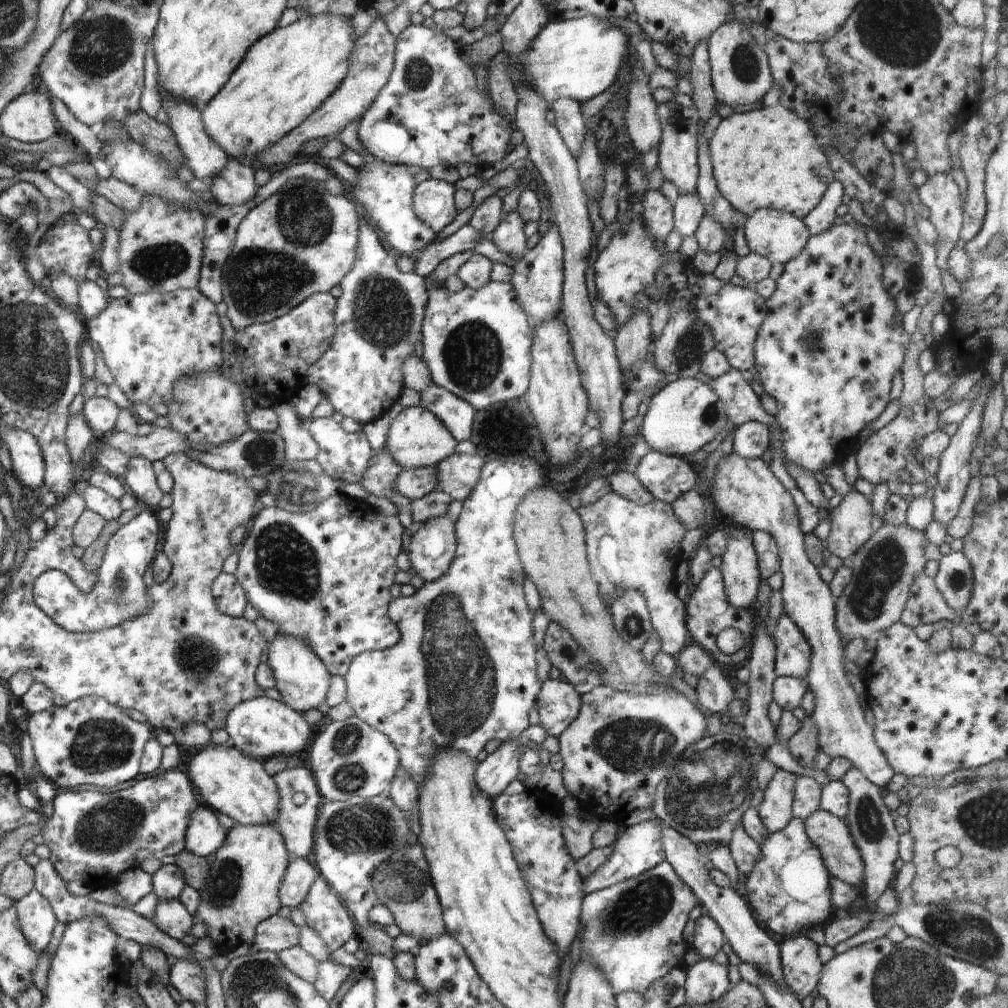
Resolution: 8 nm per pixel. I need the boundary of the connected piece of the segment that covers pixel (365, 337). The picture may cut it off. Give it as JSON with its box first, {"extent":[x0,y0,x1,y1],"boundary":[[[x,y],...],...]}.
{"extent":[304,213,429,425],"boundary":[[[359,213],[359,246],[353,268],[340,282],[342,296],[337,299],[335,332],[330,349],[304,375],[306,383],[320,386],[335,412],[358,424],[368,425],[387,414],[405,388],[401,369],[405,359],[414,354],[416,342],[423,341],[421,327],[429,294],[424,278],[414,272],[402,273],[398,270],[397,262],[380,244],[372,224],[363,213]]]}

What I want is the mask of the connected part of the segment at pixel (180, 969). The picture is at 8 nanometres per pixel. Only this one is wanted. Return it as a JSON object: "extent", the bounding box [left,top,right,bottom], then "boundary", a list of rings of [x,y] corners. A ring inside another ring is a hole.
{"extent":[169,960,205,1004],"boundary":[[[178,960],[169,971],[170,986],[175,988],[182,999],[194,1004],[205,1004],[205,981],[202,968],[194,962]]]}

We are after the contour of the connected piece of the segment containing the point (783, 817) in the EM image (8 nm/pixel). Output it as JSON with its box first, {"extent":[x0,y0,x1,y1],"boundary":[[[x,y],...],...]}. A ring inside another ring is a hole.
{"extent":[757,769,797,834],"boundary":[[[778,769],[766,786],[764,800],[757,810],[769,834],[784,830],[793,820],[797,778],[794,774]]]}

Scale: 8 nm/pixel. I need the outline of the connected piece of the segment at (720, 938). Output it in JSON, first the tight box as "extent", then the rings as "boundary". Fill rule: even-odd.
{"extent":[692,914,726,959],"boundary":[[[707,914],[696,920],[692,949],[704,959],[713,959],[726,943],[720,926]]]}

